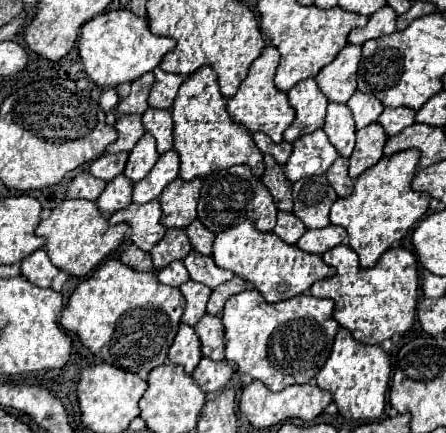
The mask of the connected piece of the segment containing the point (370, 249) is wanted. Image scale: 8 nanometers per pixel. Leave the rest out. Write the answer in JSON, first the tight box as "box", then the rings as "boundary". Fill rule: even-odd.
{"box":[329,150,429,268],"boundary":[[[417,150],[397,152],[393,156],[383,156],[375,166],[365,170],[355,180],[355,190],[347,198],[339,198],[331,206],[329,220],[335,226],[343,226],[349,234],[349,246],[357,252],[359,264],[371,268],[377,264],[379,256],[391,248],[393,242],[401,240],[429,208],[429,194],[411,190],[411,180],[419,164]]]}

